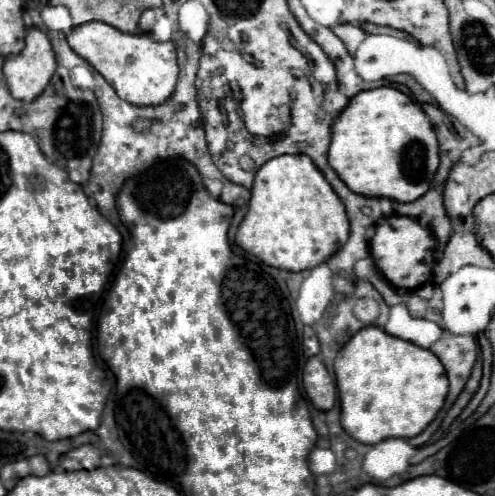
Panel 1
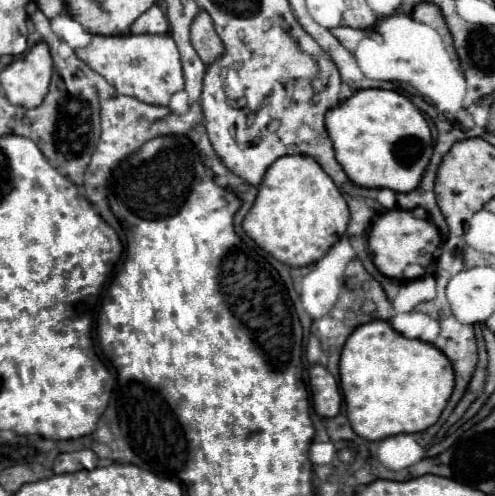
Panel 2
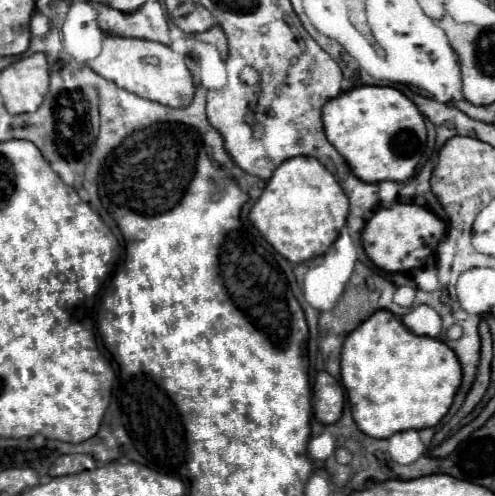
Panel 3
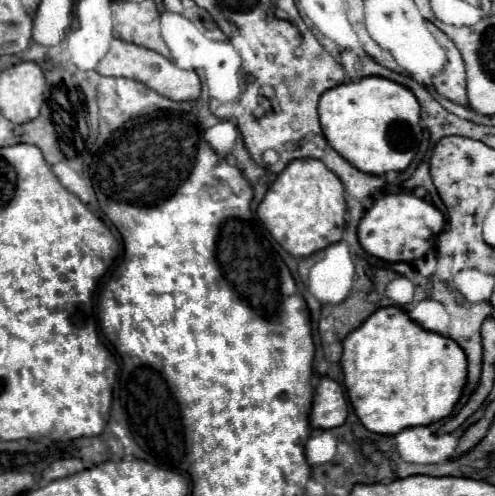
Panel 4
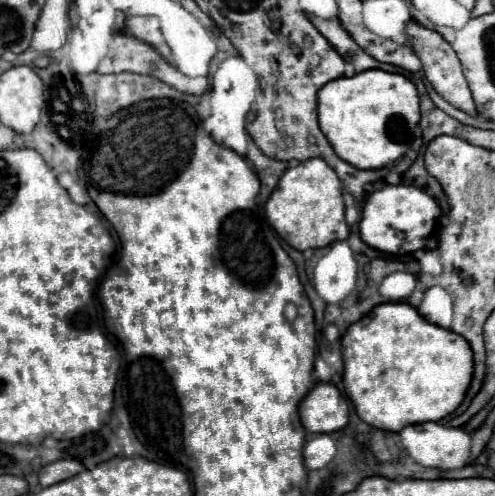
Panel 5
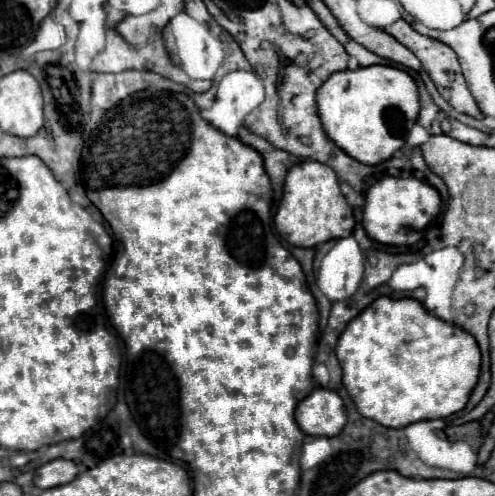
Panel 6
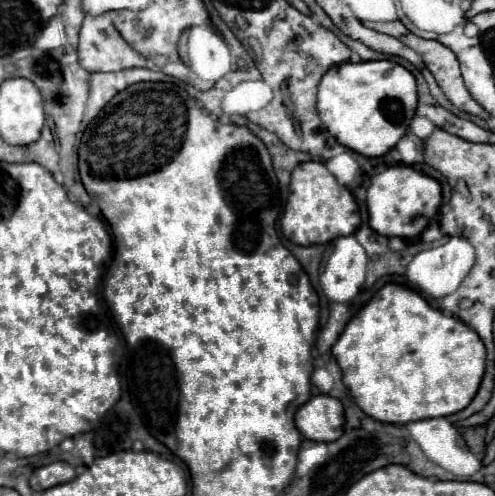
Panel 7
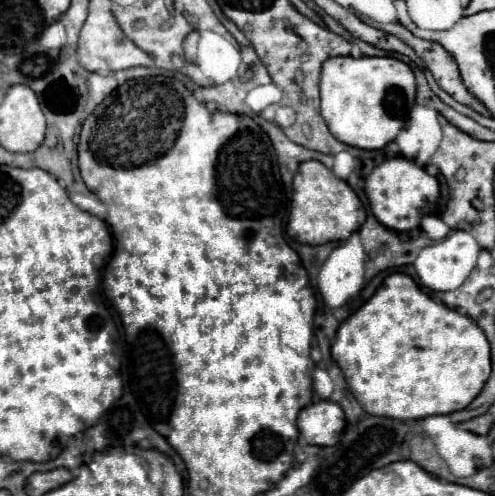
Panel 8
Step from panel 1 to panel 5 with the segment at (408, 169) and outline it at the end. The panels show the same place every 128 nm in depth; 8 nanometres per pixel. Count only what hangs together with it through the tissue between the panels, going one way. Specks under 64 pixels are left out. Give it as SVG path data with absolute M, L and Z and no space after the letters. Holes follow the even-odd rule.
M366 70L352 78L336 78L318 92L318 122L336 154L348 164L364 170L378 170L398 162L410 148L414 128L420 120L416 86L384 70Z

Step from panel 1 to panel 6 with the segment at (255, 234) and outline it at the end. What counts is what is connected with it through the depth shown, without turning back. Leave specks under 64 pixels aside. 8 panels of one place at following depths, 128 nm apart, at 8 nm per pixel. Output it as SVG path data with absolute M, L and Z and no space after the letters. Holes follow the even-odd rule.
M304 160L292 166L284 180L284 194L274 214L274 226L286 242L298 248L312 248L334 238L350 236L354 228L354 216L344 194L340 192L334 170L316 160Z

